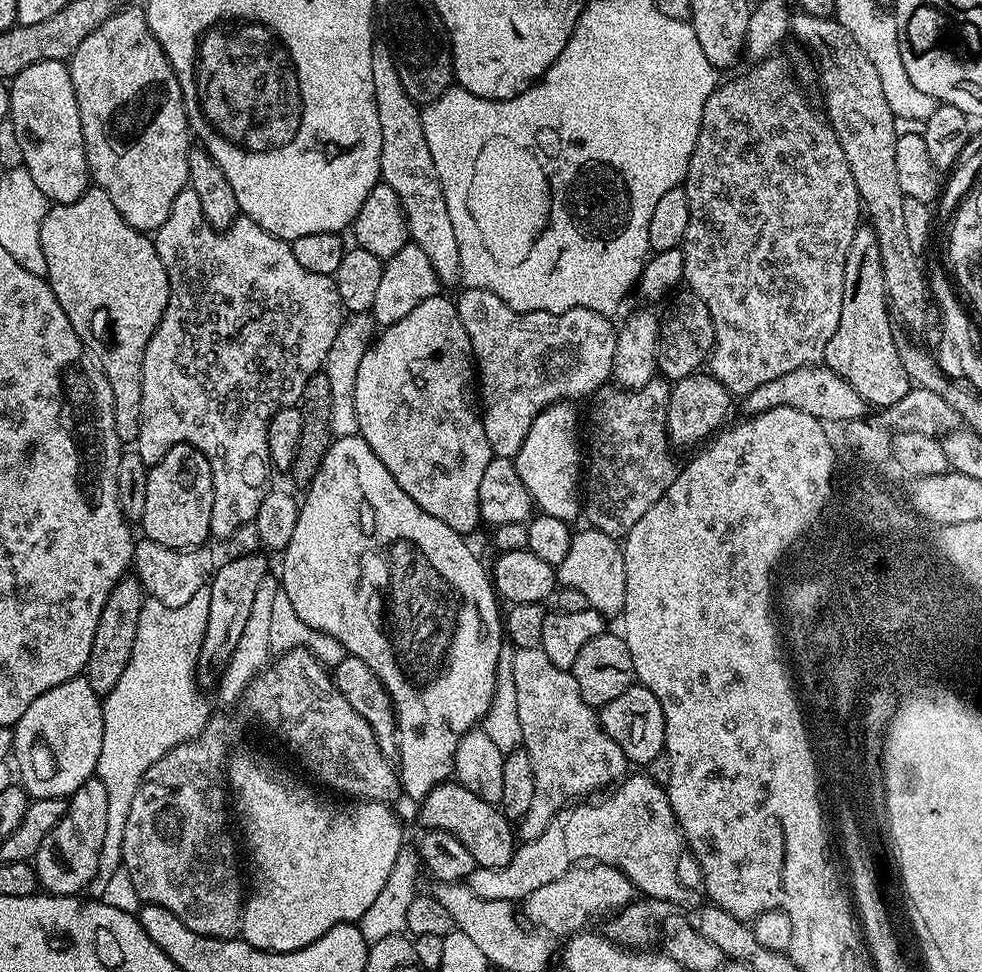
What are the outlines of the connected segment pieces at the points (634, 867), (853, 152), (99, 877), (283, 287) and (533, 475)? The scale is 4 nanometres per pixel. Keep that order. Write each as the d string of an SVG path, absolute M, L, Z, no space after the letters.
M629 774L615 785L607 794L601 795L597 804L584 804L588 802L576 802L571 806L565 806L557 812L556 816L546 826L546 830L542 834L538 834L536 840L523 841L517 847L516 853L512 855L510 862L501 868L475 868L473 872L468 875L466 881L470 890L474 890L474 894L478 894L478 898L490 898L491 900L511 900L513 902L523 902L528 899L530 894L534 894L534 890L540 889L541 886L546 886L550 882L558 882L558 878L562 878L572 868L583 865L585 862L599 862L607 864L610 868L616 868L624 877L631 880L632 887L637 893L645 892L645 897L658 900L661 902L669 902L668 900L676 900L680 896L680 848L685 847L684 837L680 830L680 823L676 821L674 810L670 806L670 798L666 791L665 785L659 784L657 780L652 780L647 774Z
M797 11L791 15L789 31L793 38L795 36L816 53L816 72L824 92L823 111L842 146L842 154L846 154L850 174L854 174L854 186L858 186L867 223L878 238L884 286L888 291L891 311L899 323L910 330L912 312L930 312L930 285L926 279L926 268L920 265L921 257L910 250L910 238L906 234L906 214L902 210L904 195L902 186L898 186L894 159L896 116L886 102L878 71L851 33L835 17Z
M208 587L198 590L186 606L162 606L162 602L145 599L142 614L138 614L138 634L134 638L134 650L130 650L130 662L126 662L118 686L103 697L104 737L96 776L106 786L106 838L102 838L98 874L94 874L90 885L93 897L103 897L112 884L112 875L121 871L122 834L126 834L130 802L134 802L144 772L158 758L174 750L174 746L199 736L208 725L208 700L196 689L206 618L210 618Z
M190 186L183 188L178 198L174 198L174 206L170 206L166 222L162 222L162 226L154 233L154 243L158 250L158 258L162 258L162 266L166 266L168 305L142 358L142 414L134 450L140 455L142 462L149 466L156 464L171 448L179 444L189 444L202 450L202 454L206 454L210 462L214 478L214 510L210 510L210 530L213 537L227 538L234 534L234 530L255 521L259 504L270 491L274 469L268 445L268 423L279 408L291 408L303 401L306 382L310 382L315 372L323 369L324 360L330 354L330 346L334 346L334 338L338 338L338 330L344 325L344 303L338 298L338 286L333 277L326 274L310 274L310 270L304 269L294 259L294 250L289 241L280 240L274 234L262 230L262 226L258 226L258 222L254 222L250 217L240 214L227 228L213 228L202 214L198 194L194 194Z
M568 402L552 404L538 414L520 453L514 457L518 474L539 511L569 522L575 521L575 516L579 517L582 512L582 500L578 495L582 488L582 432L576 429L576 412L572 408L575 407Z

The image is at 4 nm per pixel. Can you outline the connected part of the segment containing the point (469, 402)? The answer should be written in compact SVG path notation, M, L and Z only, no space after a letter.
M444 294L418 302L406 318L387 325L362 354L358 379L354 382L354 410L358 414L359 436L382 458L382 466L394 474L394 482L426 514L434 514L438 522L446 522L450 530L469 534L481 527L478 490L482 474L492 461L492 447L486 442L486 430L478 407L478 373L470 338L455 303Z

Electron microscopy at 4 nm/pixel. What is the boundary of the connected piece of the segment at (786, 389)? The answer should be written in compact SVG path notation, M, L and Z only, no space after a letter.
M823 366L799 368L790 374L784 374L782 378L776 378L774 382L766 382L766 386L758 386L749 396L743 397L742 404L748 416L757 416L775 408L793 408L802 410L802 414L810 414L821 422L859 420L866 411L862 394L858 394L858 390L854 390L846 378Z

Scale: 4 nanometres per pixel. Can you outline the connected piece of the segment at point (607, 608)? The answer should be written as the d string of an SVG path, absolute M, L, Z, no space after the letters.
M591 526L585 529L585 532L577 531L573 535L570 554L566 554L556 568L557 581L564 588L578 590L589 602L590 608L598 610L604 617L619 617L626 602L626 562L621 541Z

